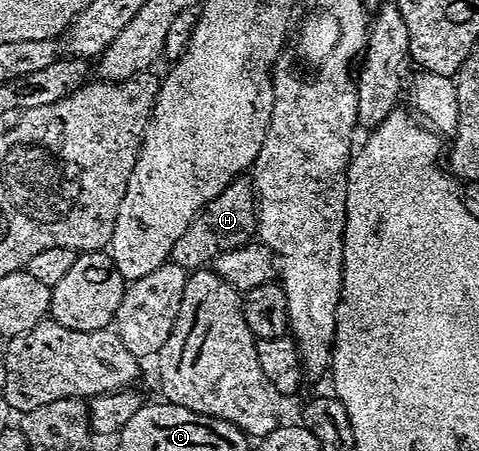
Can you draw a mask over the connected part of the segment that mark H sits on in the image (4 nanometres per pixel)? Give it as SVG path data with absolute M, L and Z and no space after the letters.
M243 177L235 178L214 200L207 202L188 222L186 232L178 236L171 261L189 272L207 267L219 254L235 246L247 246L256 228L256 211L251 185Z

